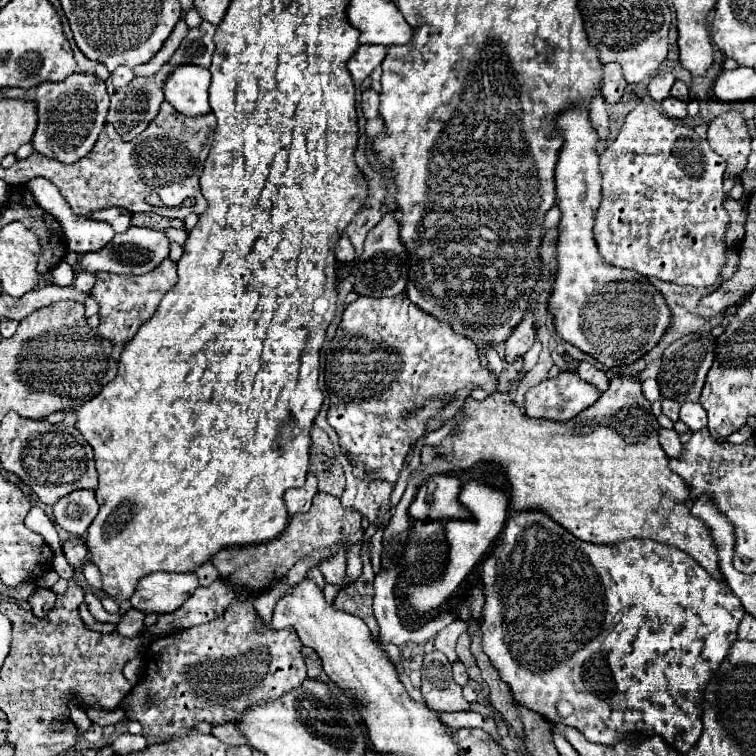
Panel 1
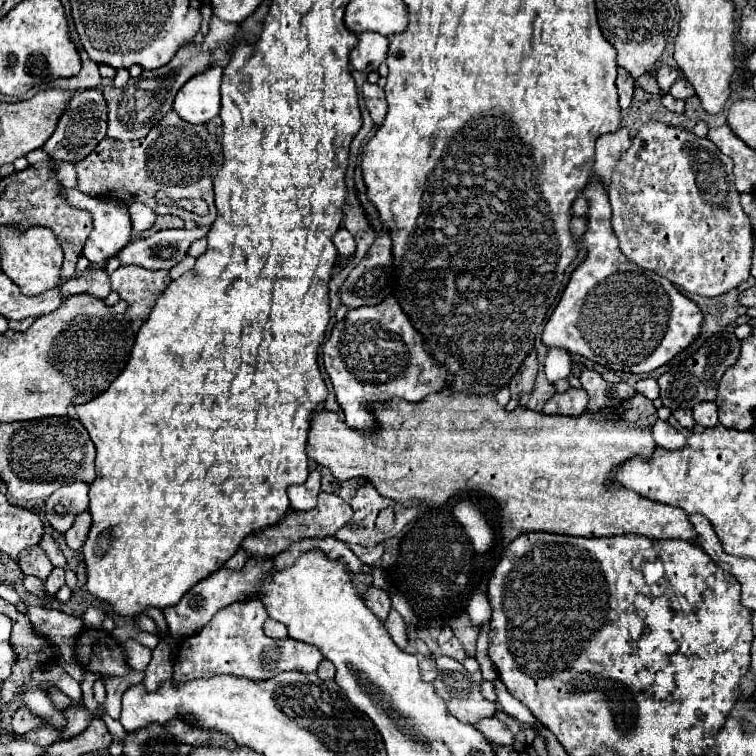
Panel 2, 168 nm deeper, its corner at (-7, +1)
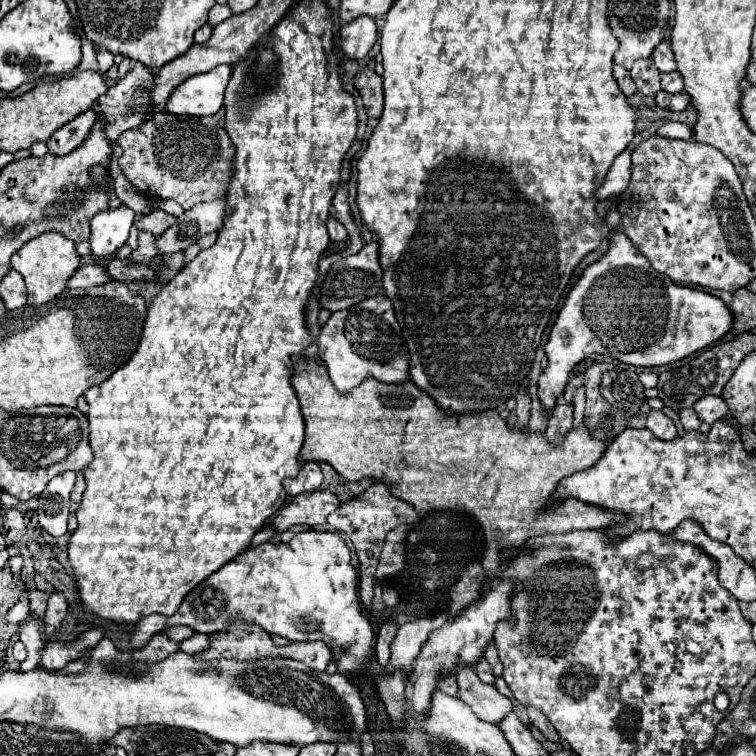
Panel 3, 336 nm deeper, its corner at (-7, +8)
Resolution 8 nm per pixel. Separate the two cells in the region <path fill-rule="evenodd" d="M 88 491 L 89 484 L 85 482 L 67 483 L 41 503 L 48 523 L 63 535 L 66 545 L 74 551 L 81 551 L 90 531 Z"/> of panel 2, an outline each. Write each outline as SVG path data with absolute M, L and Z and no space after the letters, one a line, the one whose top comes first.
M85 482L67 483L41 503L48 523L56 532L64 535L71 528L77 514L89 510L88 491L89 484Z
M83 510L83 512L77 514L71 528L69 528L63 535L66 541L65 543L69 548L74 551L81 551L86 535L88 535L88 532L90 531L91 522L89 510Z

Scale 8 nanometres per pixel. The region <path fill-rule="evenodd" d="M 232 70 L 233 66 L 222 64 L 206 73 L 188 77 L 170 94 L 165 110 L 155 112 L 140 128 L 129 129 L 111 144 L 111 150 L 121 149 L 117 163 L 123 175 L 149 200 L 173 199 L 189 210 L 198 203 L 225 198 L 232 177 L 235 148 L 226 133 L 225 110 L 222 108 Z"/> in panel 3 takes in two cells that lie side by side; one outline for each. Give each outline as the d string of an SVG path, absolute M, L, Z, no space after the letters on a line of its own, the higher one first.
M222 64L206 73L188 77L170 94L165 111L195 118L215 115L223 108L225 90L232 70L233 66Z
M225 110L198 118L157 111L140 128L122 133L111 150L121 149L117 160L130 183L149 200L177 201L185 210L198 203L223 199L233 171L235 148L225 128Z

